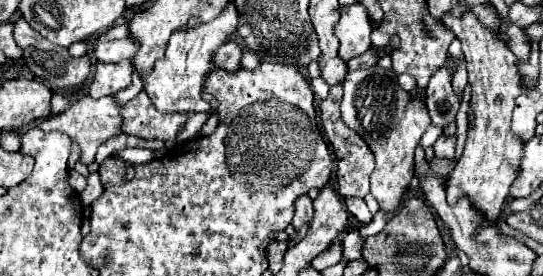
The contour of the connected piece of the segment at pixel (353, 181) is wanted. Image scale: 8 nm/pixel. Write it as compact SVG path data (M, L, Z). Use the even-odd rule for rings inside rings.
M332 86L330 94L326 100L320 102L320 118L324 124L324 134L328 138L328 142L332 144L334 156L336 156L336 192L342 196L364 198L366 194L370 194L370 172L374 170L374 154L368 148L368 144L352 130L344 124L344 120L340 118L340 98L342 98L342 86Z

